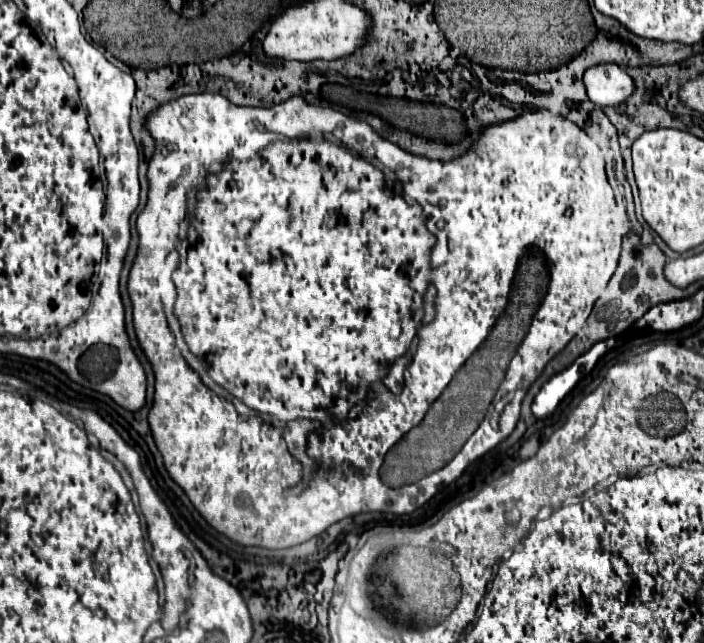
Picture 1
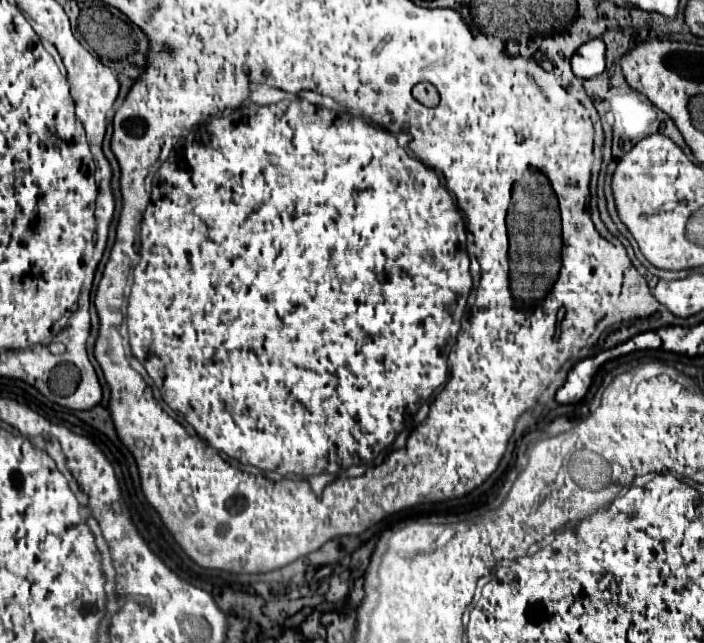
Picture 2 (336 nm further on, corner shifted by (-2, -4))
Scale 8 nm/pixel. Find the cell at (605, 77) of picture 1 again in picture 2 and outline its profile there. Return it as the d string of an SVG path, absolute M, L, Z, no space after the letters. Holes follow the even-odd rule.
M602 39L588 41L576 49L572 55L572 71L580 79L592 79L600 75L606 69L606 57L604 57L606 45Z

